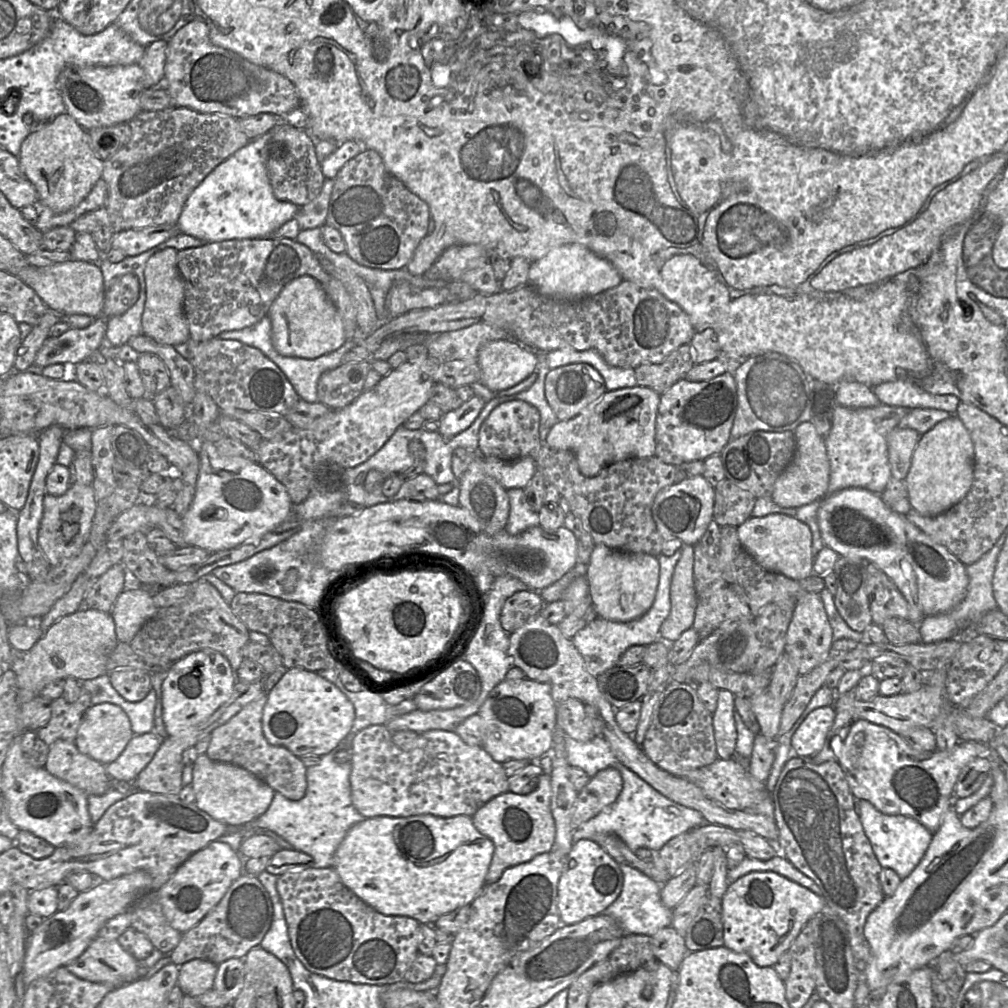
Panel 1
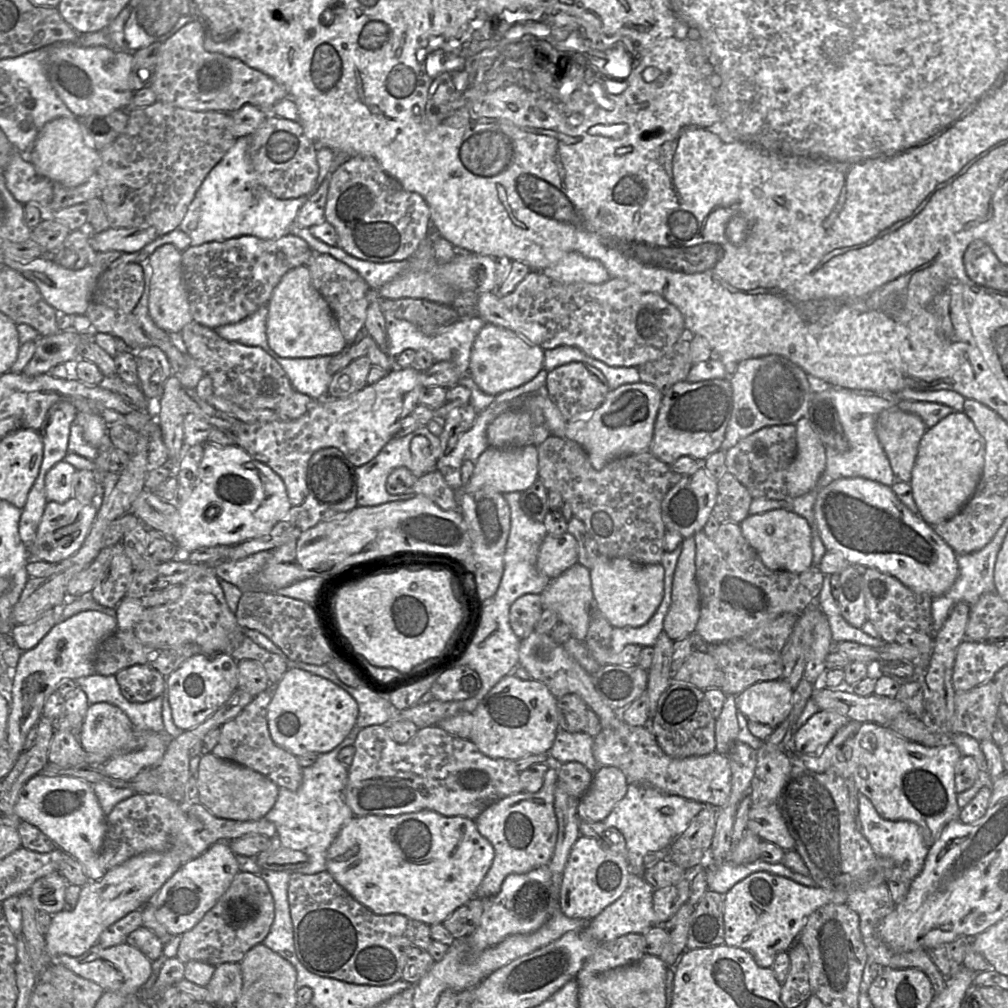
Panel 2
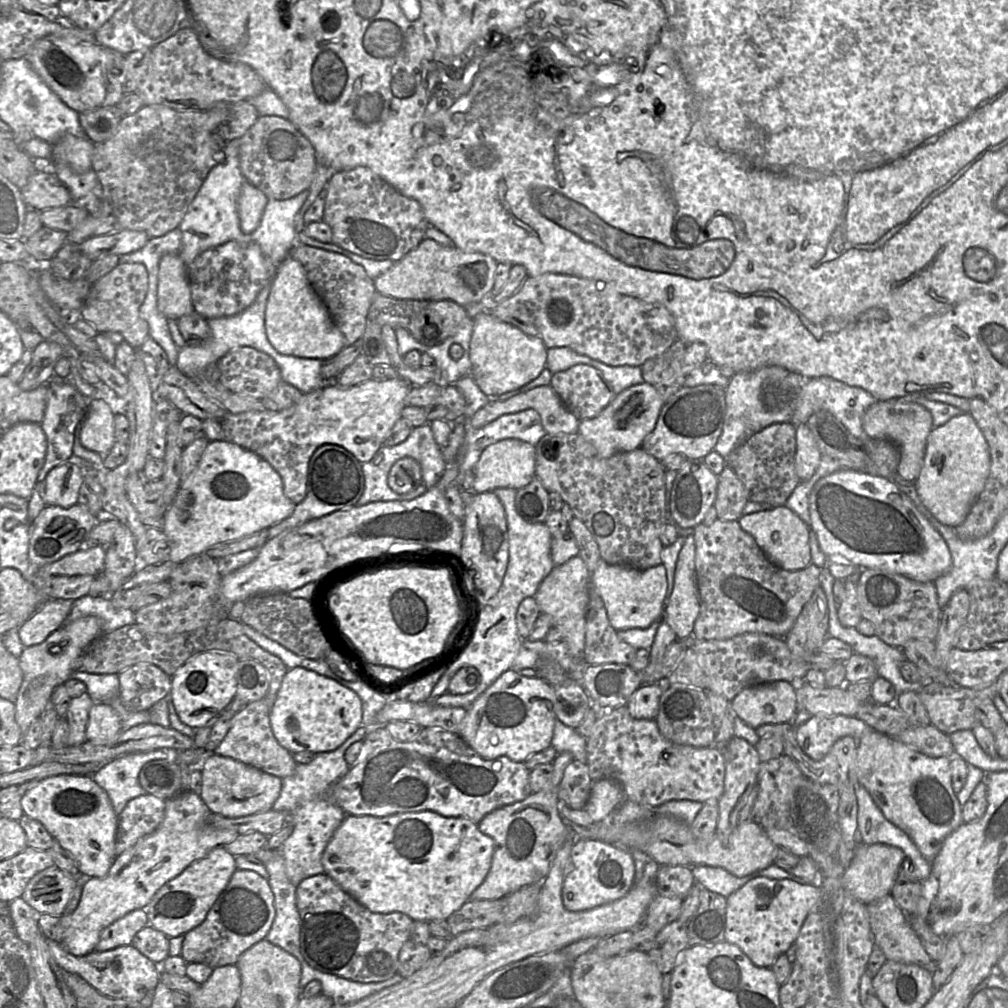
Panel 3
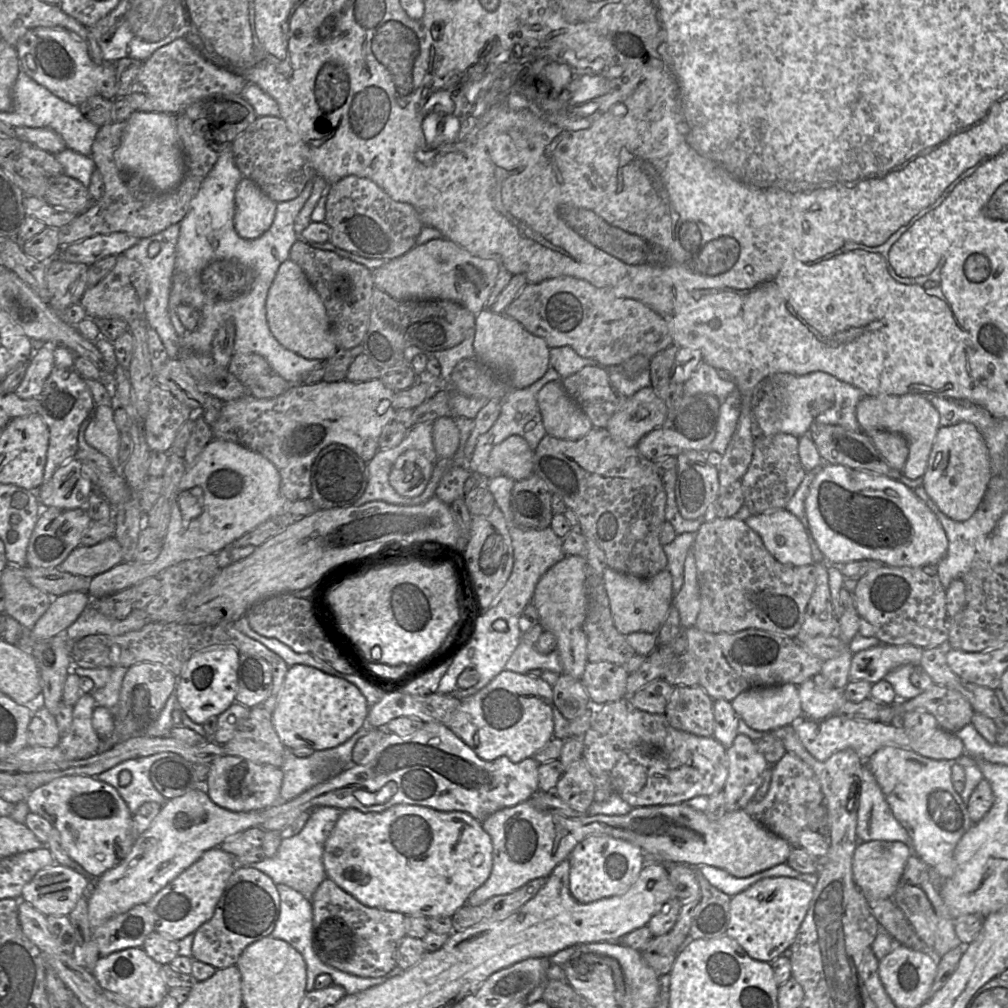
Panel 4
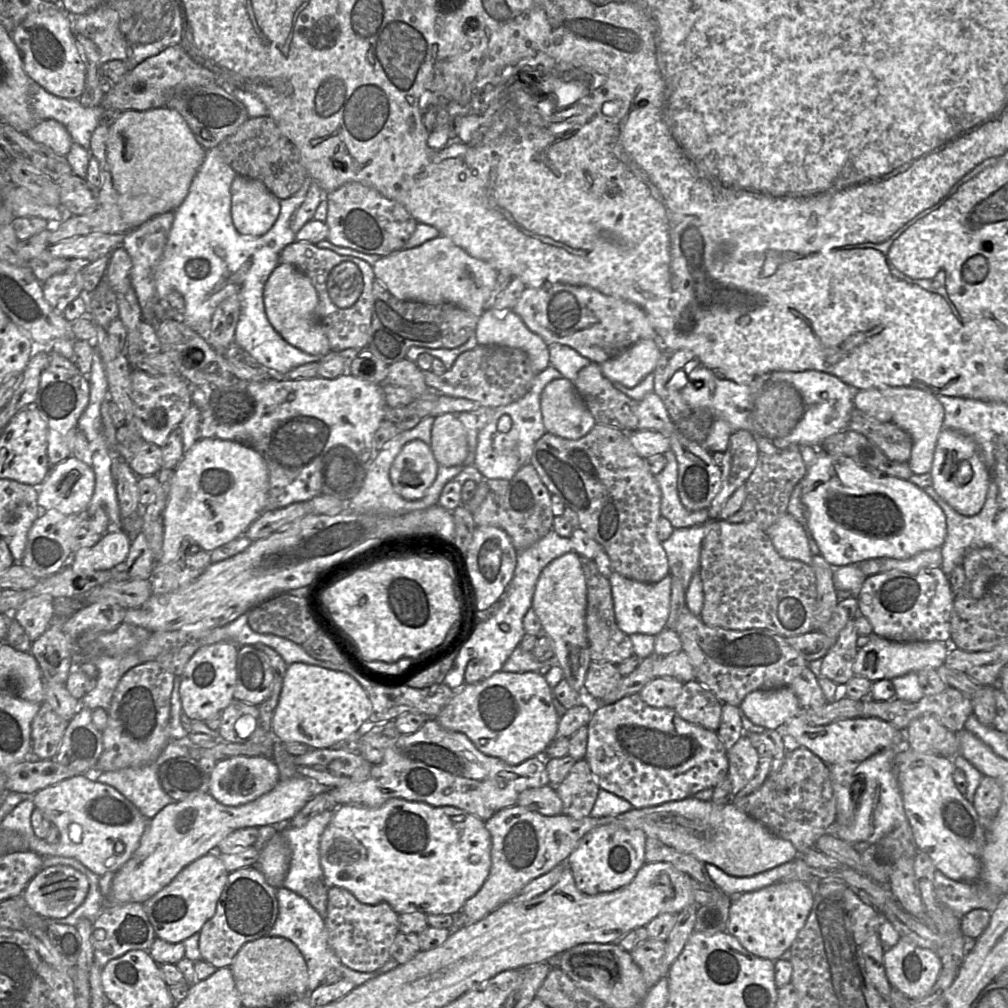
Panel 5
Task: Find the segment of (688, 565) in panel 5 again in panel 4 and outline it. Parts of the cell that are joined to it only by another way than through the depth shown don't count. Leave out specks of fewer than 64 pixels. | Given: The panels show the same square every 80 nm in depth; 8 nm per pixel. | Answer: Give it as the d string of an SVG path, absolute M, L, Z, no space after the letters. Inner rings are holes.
M685 532L677 534L671 543L663 545L663 551L667 558L666 570L669 571L672 578L673 597L683 585L684 562L693 547L695 537L696 533Z

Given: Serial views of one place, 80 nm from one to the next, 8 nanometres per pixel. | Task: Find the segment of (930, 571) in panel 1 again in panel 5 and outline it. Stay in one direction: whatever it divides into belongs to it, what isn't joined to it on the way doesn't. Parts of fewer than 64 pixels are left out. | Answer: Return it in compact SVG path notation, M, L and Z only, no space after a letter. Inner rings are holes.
M817 450L817 457L813 463L807 466L807 472L804 478L801 480L802 494L802 512L807 520L809 529L816 541L820 554L823 558L833 567L842 567L850 564L859 564L864 560L874 558L893 558L893 559L908 559L922 551L932 550L935 548L941 548L945 542L947 534L946 516L943 510L935 503L935 501L929 497L923 489L917 487L909 480L900 479L892 476L888 476L876 469L859 465L850 458L843 456L828 455Z

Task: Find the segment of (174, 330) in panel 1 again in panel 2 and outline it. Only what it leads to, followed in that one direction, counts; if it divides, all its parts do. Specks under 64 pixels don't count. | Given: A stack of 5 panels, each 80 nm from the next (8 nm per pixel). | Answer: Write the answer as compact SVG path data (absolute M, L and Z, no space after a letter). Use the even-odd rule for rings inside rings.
M166 244L158 248L150 257L153 274L149 287L149 315L157 327L168 333L181 332L192 321L186 284L182 271L182 252L175 246Z

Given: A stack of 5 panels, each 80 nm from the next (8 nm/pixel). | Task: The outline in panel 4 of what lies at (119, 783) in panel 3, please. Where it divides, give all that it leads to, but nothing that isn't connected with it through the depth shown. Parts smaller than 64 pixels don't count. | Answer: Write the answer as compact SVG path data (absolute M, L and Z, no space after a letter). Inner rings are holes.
M164 752L127 760L95 776L95 778L114 787L133 815L146 802L156 802L162 806L166 803L166 798L157 791L150 780L150 768L154 762L171 756L178 755ZM123 771L128 771L131 774L131 782L125 787L120 786L118 780Z

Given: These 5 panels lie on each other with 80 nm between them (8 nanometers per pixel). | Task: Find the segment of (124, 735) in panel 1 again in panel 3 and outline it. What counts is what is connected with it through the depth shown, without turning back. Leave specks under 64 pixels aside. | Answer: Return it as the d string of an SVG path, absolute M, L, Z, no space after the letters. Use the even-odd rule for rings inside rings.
M94 703L89 712L87 742L111 740L123 730L120 717L107 703Z

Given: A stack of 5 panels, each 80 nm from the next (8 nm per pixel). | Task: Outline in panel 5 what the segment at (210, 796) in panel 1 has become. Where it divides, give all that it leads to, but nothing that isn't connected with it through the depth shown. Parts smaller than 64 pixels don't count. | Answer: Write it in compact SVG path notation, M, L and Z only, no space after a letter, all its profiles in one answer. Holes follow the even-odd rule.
M236 756L217 762L210 774L209 794L225 806L240 806L270 792L279 780L279 769L271 759L263 756Z

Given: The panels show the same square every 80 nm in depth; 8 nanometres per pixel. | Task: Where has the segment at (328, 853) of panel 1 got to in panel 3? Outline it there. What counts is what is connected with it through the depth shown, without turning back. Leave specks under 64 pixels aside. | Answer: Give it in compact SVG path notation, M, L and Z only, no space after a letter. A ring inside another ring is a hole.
M360 725L337 749L317 753L309 764L297 763L294 773L282 779L281 792L272 810L287 814L287 823L293 826L291 835L277 850L284 858L287 877L295 886L308 877L325 872L322 865L323 852L334 832L347 816L335 802L332 786L350 768L344 758L345 751L354 742L363 740L366 734L366 727Z

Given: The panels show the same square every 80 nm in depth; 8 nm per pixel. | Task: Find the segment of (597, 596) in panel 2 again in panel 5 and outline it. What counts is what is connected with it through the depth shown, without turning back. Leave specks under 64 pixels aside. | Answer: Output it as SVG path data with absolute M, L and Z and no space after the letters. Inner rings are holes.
M613 571L608 580L611 584L615 620L627 635L636 633L658 635L666 625L670 611L671 575L656 583L643 583Z

